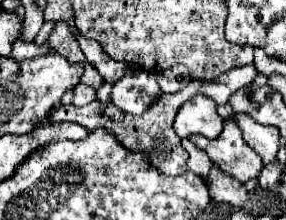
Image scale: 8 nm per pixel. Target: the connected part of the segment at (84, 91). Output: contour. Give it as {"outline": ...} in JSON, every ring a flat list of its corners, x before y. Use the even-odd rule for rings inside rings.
{"outline":[[78,84,74,88,74,98,72,98,72,104,74,106,82,106,82,104,88,104,96,100,96,90,92,86,86,86,86,84]]}

